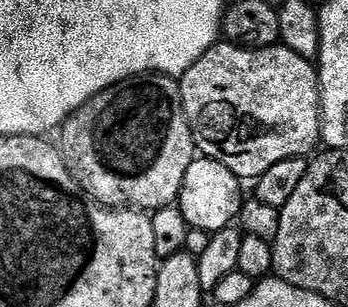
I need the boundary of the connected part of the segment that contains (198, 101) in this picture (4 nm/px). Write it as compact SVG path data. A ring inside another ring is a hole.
M227 43L224 49L210 49L188 73L182 74L181 84L198 152L222 161L240 179L258 179L273 163L307 157L320 148L321 110L316 66L283 43L270 49L249 49L235 43Z

